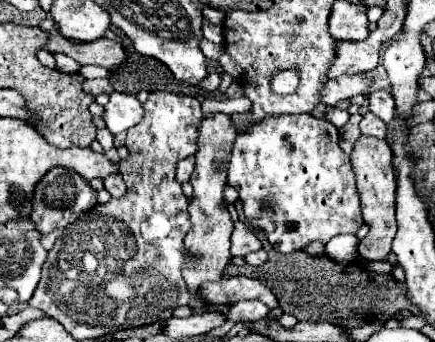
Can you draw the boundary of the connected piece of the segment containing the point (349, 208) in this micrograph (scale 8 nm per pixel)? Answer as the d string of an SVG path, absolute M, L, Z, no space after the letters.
M292 114L264 118L244 130L238 130L228 162L224 162L228 176L226 184L238 190L244 204L246 220L266 232L268 242L282 254L302 250L308 242L320 240L326 244L336 234L356 234L364 224L360 212L360 196L356 190L354 170L348 156L338 146L338 130L324 118L310 114Z

